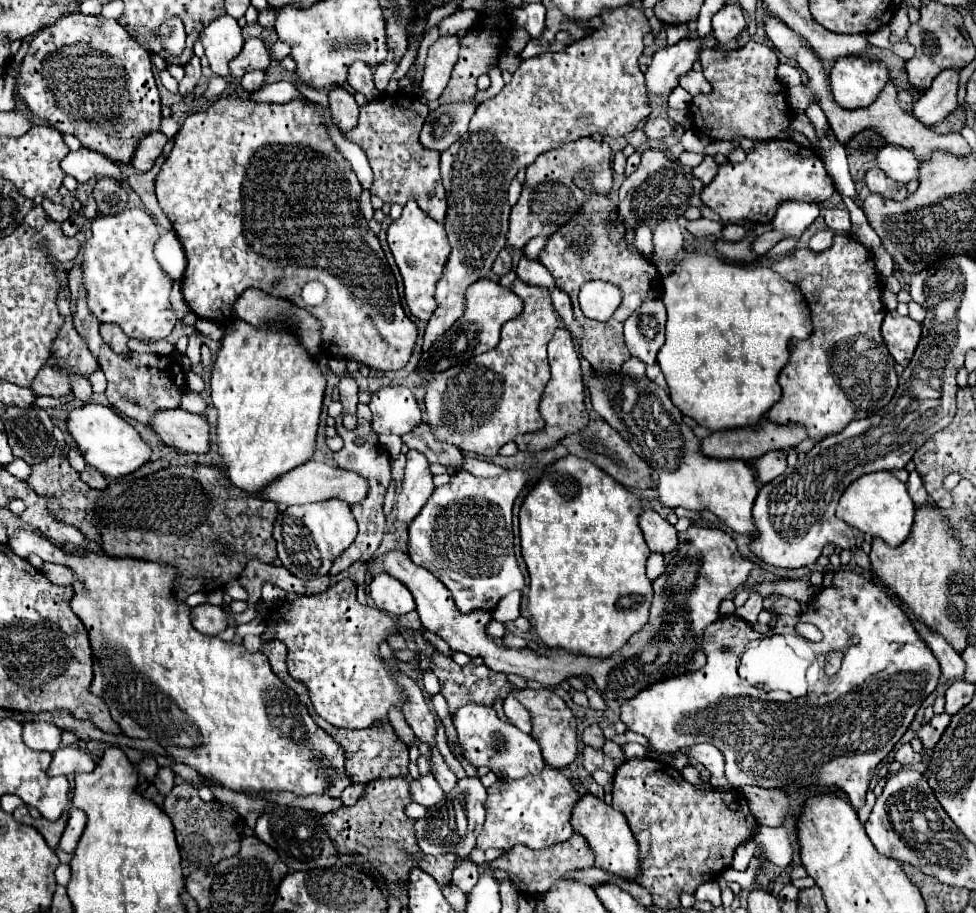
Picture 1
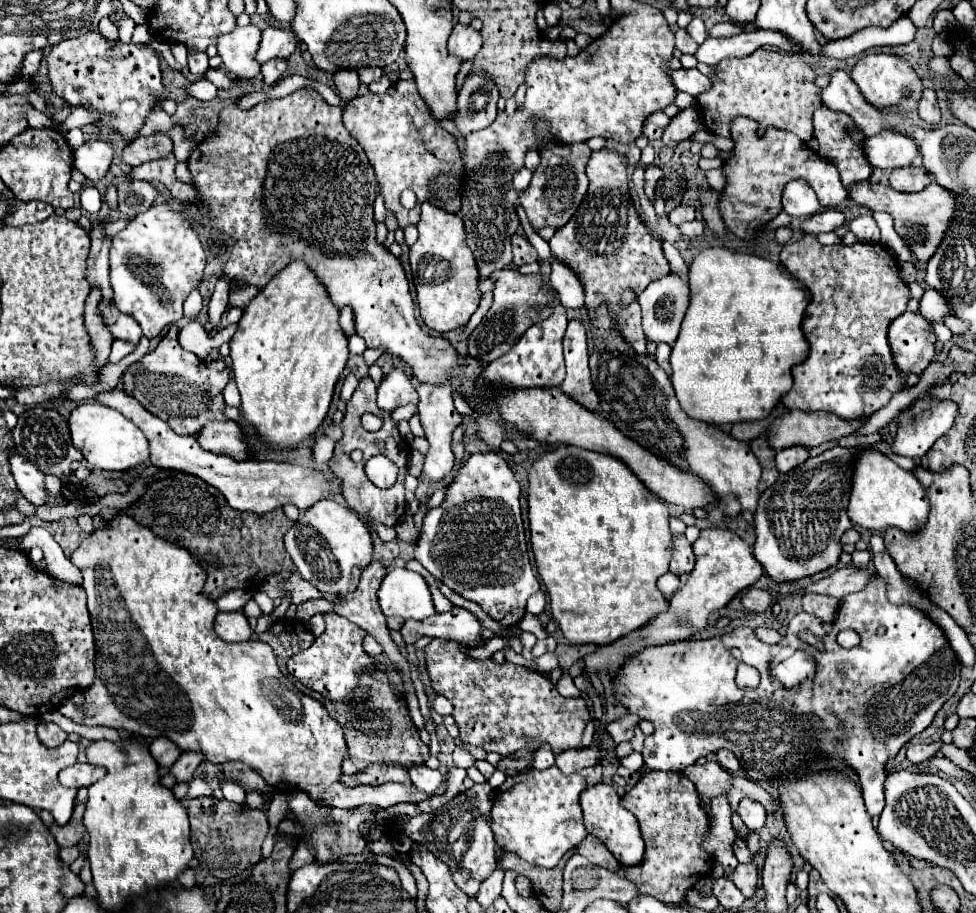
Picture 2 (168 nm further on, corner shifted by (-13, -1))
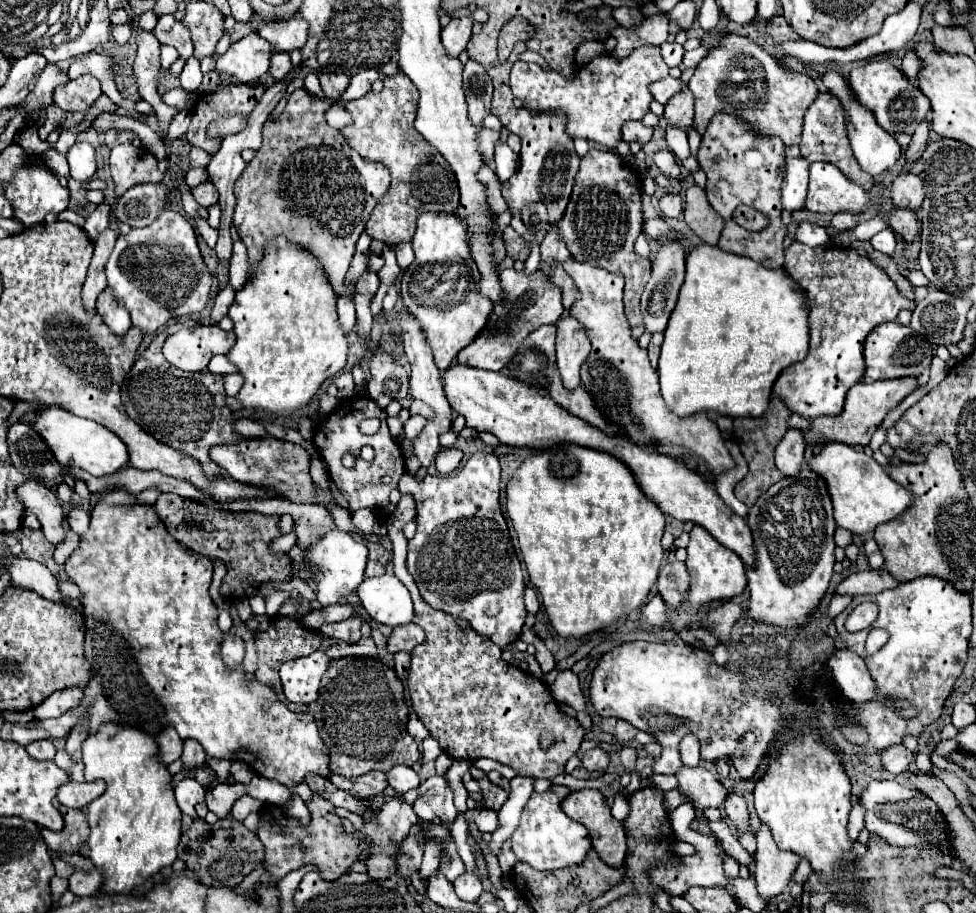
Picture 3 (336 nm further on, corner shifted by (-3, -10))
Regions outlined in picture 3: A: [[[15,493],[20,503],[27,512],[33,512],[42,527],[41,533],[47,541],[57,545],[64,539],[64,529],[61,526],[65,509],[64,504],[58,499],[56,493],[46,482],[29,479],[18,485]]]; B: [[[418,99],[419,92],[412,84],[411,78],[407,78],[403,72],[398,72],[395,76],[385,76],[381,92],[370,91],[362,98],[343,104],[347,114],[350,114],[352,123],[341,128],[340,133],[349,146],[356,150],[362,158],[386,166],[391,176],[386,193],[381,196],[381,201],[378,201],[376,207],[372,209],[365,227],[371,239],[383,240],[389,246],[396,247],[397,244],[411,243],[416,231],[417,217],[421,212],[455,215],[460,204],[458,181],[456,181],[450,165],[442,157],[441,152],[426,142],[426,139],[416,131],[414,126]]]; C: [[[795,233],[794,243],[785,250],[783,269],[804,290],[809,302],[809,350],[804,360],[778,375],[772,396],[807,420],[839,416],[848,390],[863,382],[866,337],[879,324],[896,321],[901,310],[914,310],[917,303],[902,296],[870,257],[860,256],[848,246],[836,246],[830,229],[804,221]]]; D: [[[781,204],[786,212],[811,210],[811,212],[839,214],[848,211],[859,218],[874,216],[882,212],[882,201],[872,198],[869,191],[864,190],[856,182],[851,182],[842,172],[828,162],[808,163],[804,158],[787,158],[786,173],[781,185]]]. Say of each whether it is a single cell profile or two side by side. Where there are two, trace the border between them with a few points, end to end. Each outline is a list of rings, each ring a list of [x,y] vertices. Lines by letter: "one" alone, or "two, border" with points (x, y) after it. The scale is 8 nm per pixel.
A: one
B: one
C: two, border (794, 239), (811, 247), (834, 245)
D: two, border (809, 163), (808, 185), (805, 198), (806, 209)

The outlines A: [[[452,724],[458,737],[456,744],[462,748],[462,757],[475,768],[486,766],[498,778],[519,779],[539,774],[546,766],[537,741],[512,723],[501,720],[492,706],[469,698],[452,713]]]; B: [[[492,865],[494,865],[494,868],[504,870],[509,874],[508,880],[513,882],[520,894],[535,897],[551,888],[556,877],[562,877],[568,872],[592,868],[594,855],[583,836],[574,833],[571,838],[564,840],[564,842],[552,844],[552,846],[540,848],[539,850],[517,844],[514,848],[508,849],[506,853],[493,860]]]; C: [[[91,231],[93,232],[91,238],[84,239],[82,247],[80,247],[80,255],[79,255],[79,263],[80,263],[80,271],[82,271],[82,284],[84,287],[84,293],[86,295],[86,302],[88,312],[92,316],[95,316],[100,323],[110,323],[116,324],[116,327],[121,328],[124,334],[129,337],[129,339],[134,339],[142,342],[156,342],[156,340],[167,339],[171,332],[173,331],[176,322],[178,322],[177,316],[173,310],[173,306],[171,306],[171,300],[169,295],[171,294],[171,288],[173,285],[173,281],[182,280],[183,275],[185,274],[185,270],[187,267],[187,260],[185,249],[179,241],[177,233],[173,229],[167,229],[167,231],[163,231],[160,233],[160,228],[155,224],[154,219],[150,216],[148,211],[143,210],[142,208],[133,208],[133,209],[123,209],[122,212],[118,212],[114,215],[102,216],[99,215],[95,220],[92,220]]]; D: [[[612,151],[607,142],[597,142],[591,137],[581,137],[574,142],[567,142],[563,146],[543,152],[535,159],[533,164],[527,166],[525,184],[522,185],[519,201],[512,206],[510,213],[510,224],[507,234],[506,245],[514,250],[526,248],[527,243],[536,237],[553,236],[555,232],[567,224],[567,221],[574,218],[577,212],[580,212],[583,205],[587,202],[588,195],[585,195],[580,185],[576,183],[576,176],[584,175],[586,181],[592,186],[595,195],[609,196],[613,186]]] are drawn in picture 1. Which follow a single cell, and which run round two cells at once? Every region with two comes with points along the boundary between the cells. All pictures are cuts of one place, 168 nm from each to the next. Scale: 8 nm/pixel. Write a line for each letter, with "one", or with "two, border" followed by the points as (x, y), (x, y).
A: one
B: one
C: two, border (160, 233), (153, 244), (154, 260), (172, 281)
D: one

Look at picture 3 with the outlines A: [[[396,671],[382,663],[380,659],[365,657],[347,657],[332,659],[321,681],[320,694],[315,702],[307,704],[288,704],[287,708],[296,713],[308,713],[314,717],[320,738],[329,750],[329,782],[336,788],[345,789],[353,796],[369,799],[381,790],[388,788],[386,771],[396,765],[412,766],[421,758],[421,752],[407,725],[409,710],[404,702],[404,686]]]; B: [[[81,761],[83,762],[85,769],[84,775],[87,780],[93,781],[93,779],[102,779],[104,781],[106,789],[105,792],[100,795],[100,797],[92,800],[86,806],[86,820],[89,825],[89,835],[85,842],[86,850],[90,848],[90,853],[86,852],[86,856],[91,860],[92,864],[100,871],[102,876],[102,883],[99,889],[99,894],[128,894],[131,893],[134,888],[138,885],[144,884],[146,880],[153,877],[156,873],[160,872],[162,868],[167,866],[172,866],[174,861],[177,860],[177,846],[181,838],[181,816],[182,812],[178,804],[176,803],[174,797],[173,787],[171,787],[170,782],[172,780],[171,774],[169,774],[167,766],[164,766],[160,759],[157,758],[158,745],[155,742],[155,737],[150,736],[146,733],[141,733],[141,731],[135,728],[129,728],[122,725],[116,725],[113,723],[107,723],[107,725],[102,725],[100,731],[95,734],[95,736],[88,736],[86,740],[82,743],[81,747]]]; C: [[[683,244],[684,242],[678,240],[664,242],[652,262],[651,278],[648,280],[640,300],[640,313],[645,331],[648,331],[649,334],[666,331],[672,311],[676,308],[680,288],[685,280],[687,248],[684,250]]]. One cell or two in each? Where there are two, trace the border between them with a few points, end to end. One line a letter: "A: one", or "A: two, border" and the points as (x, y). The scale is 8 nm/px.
A: two, border (385, 772), (382, 769), (370, 769), (352, 778), (336, 773), (331, 774)
B: one
C: one

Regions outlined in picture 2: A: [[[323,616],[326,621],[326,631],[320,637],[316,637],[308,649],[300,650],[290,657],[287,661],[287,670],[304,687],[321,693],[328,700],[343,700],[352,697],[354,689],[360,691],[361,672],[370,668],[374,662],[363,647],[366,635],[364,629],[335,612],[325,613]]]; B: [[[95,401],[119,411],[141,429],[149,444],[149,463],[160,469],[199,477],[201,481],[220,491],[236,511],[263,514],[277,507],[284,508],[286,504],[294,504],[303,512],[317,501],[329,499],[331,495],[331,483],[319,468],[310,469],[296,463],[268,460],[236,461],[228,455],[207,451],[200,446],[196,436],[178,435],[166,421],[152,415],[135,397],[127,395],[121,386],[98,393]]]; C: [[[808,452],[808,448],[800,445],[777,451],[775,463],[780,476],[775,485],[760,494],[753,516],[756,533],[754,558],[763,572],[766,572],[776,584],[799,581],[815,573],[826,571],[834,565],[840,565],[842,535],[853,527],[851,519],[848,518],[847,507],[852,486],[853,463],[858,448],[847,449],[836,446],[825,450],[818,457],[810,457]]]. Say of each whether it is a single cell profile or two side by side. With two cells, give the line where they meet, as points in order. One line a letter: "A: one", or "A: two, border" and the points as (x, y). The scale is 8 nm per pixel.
A: one
B: one
C: two, border (809, 458), (794, 467), (780, 474)

